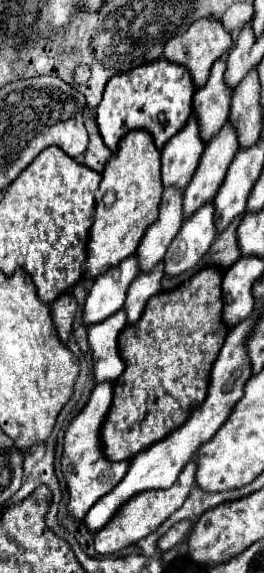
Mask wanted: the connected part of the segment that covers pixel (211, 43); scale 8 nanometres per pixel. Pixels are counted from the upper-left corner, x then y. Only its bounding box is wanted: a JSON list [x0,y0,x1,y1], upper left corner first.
[165,18,233,88]

